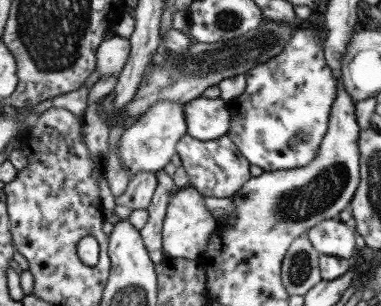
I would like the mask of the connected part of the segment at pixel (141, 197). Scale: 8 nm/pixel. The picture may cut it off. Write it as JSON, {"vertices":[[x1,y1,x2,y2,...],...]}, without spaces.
{"vertices":[[143,171,131,175,125,191,114,197,115,205,123,205,129,209,147,209,156,186,156,175,151,171]]}

